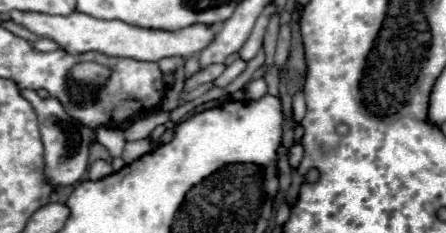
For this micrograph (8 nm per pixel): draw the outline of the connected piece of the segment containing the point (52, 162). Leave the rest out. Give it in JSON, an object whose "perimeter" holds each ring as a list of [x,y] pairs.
{"perimeter":[[[24,89],[22,95],[32,103],[38,123],[40,123],[40,135],[44,143],[44,177],[46,183],[52,187],[68,187],[80,181],[80,177],[88,169],[88,155],[90,155],[90,145],[96,141],[96,131],[82,125],[80,121],[74,121],[66,111],[64,105],[56,97],[46,97],[42,99],[36,91]]]}

